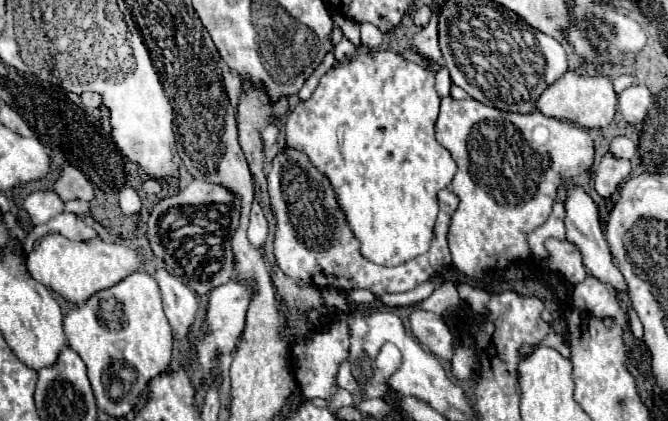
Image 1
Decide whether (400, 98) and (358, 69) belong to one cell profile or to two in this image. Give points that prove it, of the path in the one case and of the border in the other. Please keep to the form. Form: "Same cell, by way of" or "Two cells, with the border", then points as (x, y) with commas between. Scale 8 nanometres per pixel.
Same cell, by way of (383, 98)

